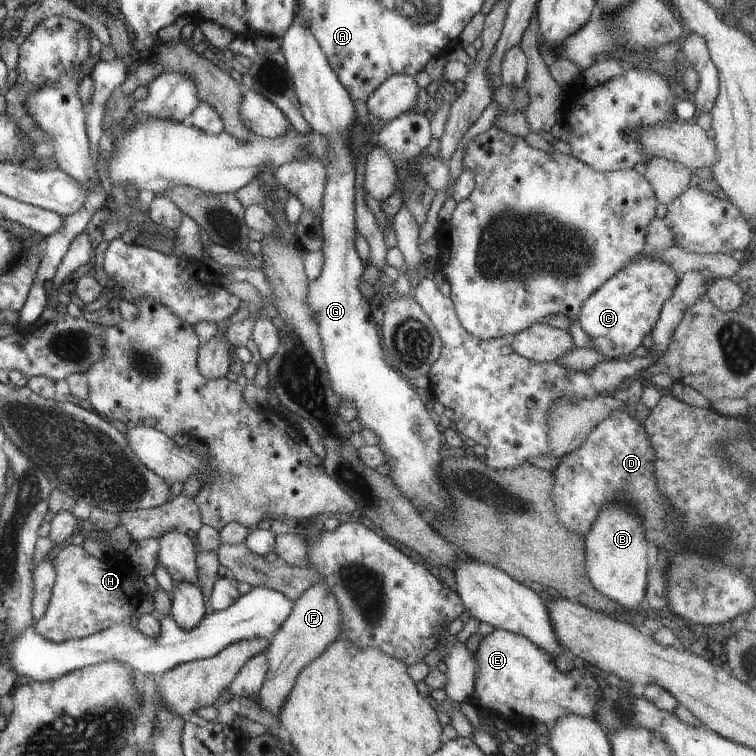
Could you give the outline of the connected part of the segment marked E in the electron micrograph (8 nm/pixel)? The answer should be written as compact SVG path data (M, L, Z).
M493 629L482 637L474 653L477 672L469 702L477 710L483 708L485 712L489 708L503 714L509 708L531 722L541 722L547 728L565 714L594 720L593 708L599 698L599 686L585 666L573 666L570 671L561 672L554 664L555 656L547 654L524 636L501 629Z

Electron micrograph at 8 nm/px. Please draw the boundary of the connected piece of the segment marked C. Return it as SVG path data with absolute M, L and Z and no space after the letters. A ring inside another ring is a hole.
M641 256L602 282L582 302L578 312L578 323L593 340L594 350L603 359L617 359L633 352L641 344L643 336L651 332L663 303L673 294L678 280L677 272L665 262Z

